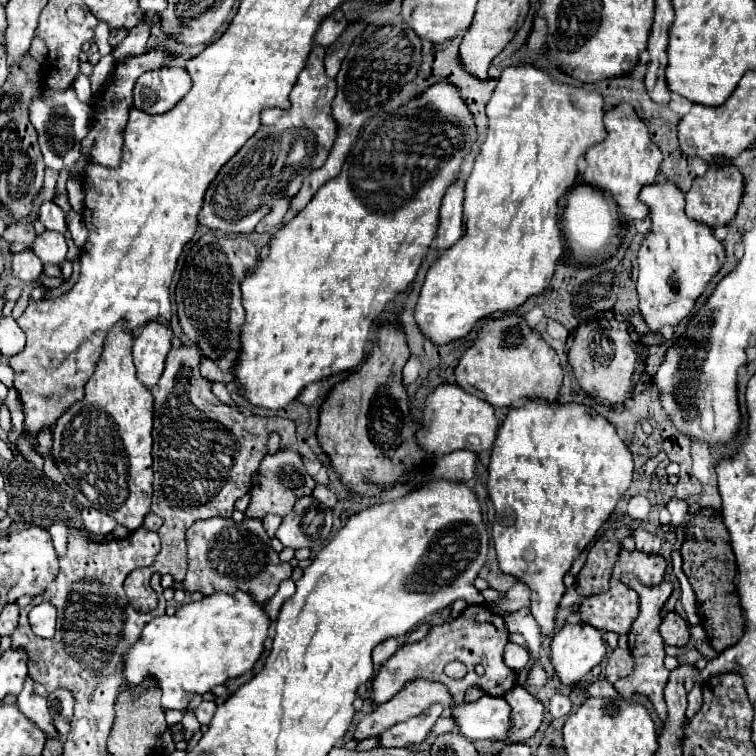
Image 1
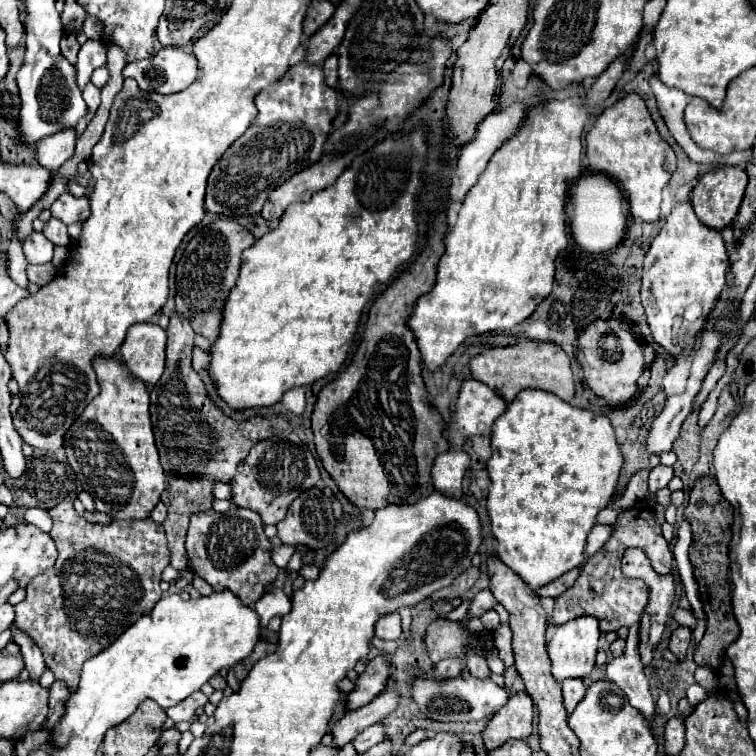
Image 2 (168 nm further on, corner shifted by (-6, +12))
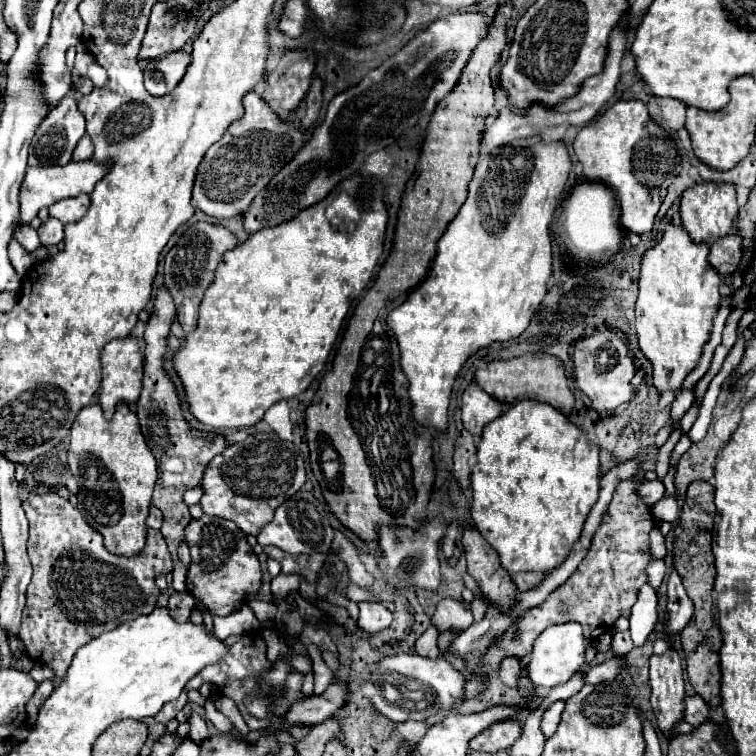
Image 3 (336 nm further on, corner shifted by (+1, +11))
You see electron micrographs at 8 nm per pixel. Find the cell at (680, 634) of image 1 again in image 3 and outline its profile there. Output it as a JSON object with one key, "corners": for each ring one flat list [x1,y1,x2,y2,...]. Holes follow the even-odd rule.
{"corners":[[675,649,651,657,651,707,657,715,659,729,669,735,671,727,683,717,683,665]]}

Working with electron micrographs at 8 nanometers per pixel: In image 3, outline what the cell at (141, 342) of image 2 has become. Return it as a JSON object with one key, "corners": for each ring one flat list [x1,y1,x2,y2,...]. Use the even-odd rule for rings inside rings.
{"corners":[[125,337,125,339,113,339,105,345,101,353,101,365,103,365,103,381,101,381,101,393,99,401,105,411,105,417,109,419,113,415,113,409,119,401,125,403,135,403,141,385,143,385,143,375,145,375,145,357,141,351,141,343,135,337]]}

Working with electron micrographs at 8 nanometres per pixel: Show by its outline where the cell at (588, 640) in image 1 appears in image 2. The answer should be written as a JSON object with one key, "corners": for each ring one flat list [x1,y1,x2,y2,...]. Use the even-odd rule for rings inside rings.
{"corners":[[580,616,576,620,570,620,568,624,558,626,552,640,546,644,548,656,552,660,552,676,558,682,568,680,568,678,584,678,584,676,588,676,590,670,594,668,598,640,600,640,598,622,594,618,590,618,590,616]]}

